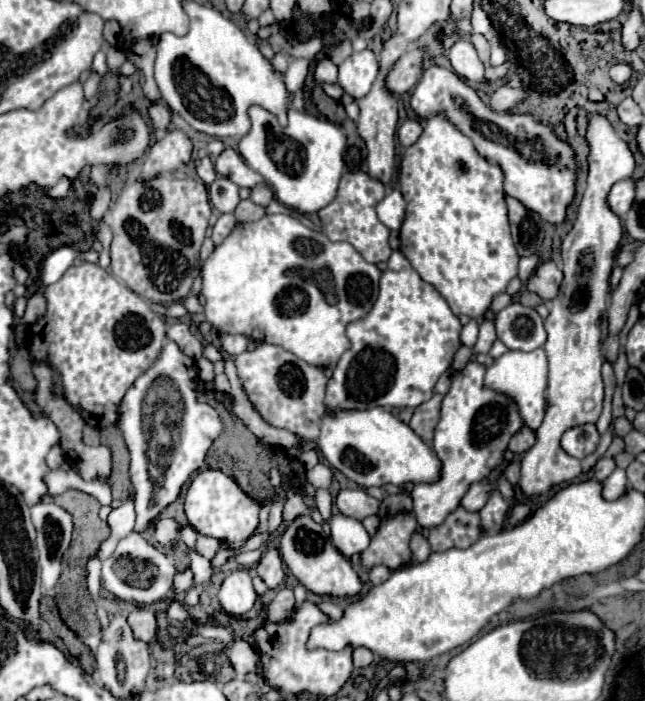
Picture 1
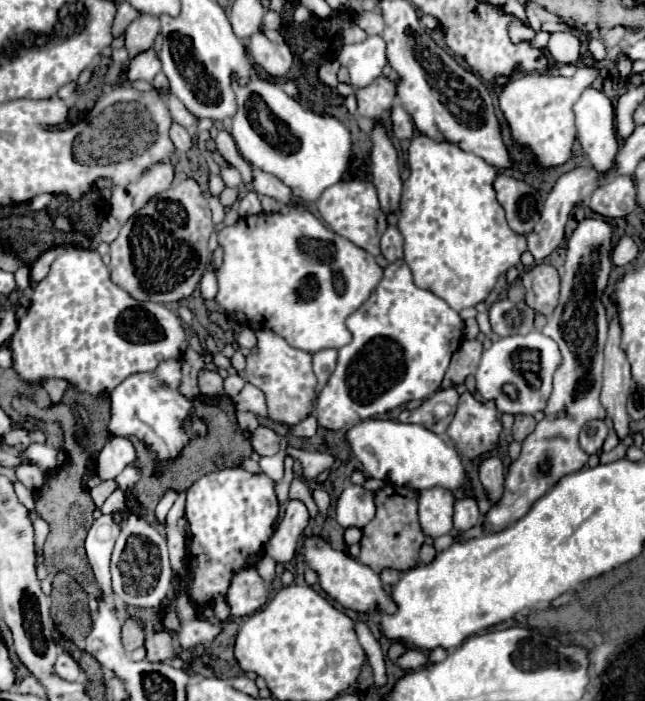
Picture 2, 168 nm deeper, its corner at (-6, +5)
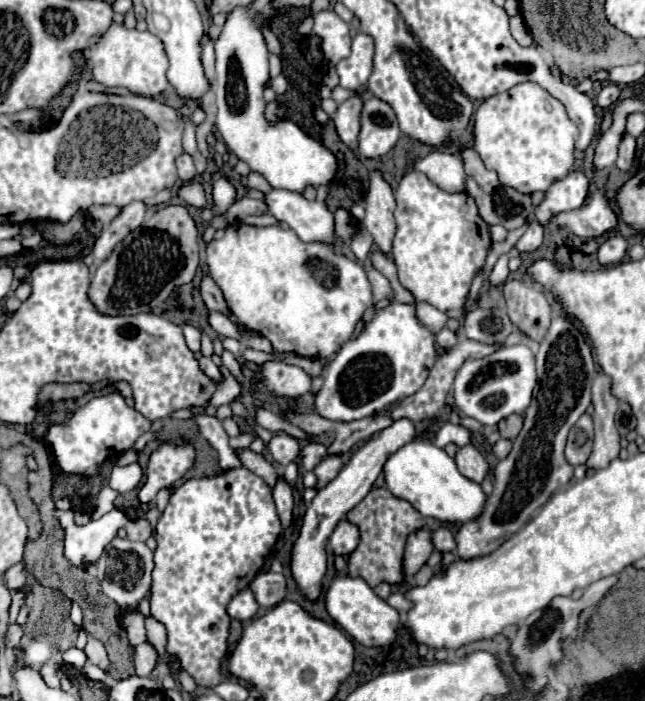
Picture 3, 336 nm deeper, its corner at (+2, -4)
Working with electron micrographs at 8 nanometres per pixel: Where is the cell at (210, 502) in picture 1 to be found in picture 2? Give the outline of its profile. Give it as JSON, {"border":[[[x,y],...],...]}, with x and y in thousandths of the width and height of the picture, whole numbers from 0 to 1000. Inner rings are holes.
{"border":[[[371,666],[343,669],[315,678],[290,698],[290,809],[296,817],[290,849],[305,866],[330,866],[340,889],[358,877],[352,840],[361,820],[392,809],[395,800],[389,795],[411,789],[411,777],[426,760],[429,738],[433,715],[426,689],[411,675],[386,675]]]}

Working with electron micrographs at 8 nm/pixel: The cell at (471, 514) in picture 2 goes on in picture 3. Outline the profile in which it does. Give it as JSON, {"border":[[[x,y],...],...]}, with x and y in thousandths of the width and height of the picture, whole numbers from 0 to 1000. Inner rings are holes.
{"border":[[[693,748],[678,753],[671,759],[671,776],[684,787],[702,787],[705,785],[705,762],[702,762],[702,756]]]}

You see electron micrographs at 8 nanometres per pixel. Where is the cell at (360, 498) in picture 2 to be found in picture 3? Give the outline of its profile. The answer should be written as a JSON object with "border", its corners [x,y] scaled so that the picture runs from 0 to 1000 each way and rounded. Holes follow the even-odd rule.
{"border":[[[532,739],[522,753],[516,756],[516,762],[510,765],[510,779],[516,782],[516,787],[526,793],[538,793],[544,790],[557,776],[557,753],[550,753],[550,748],[544,748],[538,739]]]}

